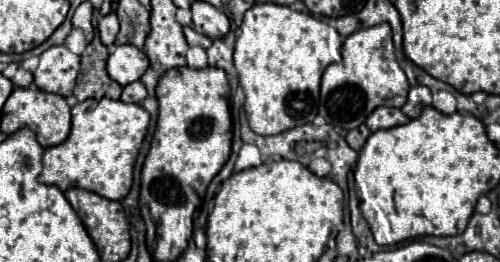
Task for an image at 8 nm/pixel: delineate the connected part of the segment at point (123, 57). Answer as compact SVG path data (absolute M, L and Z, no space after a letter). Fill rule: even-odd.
M133 45L115 47L107 61L107 73L119 85L129 85L133 81L139 81L147 69L149 69L147 55Z

